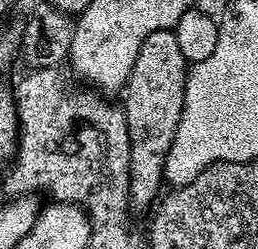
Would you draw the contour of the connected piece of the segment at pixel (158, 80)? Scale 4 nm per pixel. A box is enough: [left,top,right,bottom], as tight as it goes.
[122,29,190,210]

